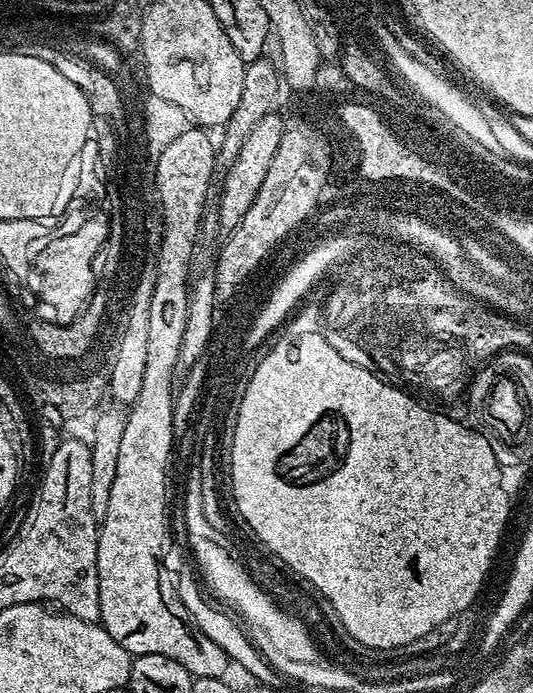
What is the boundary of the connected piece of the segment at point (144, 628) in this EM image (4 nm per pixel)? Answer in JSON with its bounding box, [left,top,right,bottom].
[96,470,182,658]

